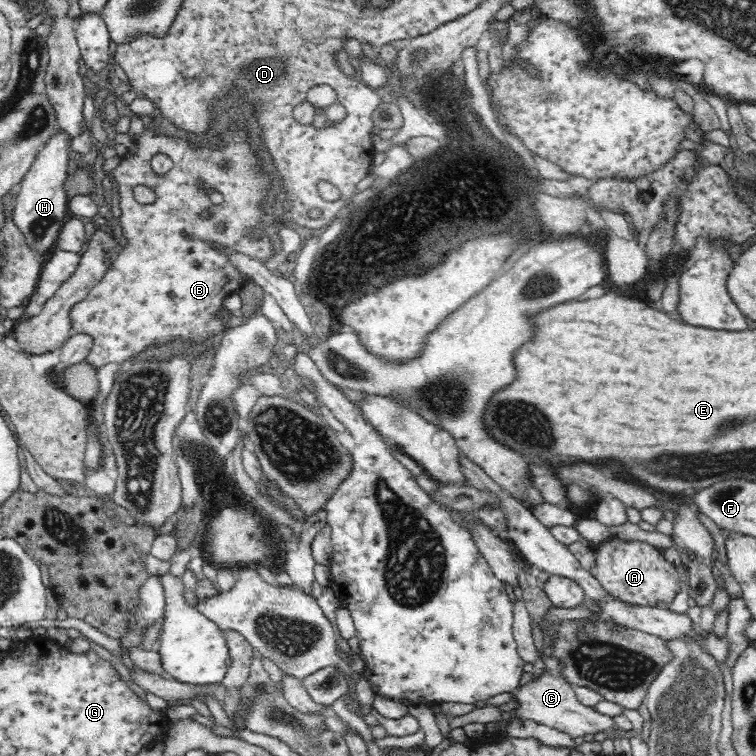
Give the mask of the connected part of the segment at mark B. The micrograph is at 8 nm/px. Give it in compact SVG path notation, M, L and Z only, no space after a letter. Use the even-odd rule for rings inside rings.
M236 124L236 128L232 130L232 132L226 132L226 134L222 134L223 140L219 141L218 145L221 148L217 150L208 148L206 146L190 146L183 140L174 140L174 138L169 137L156 137L152 131L146 130L144 134L138 139L138 143L136 143L138 147L138 151L134 156L130 157L127 155L125 151L122 150L122 162L119 164L117 168L114 168L113 175L118 182L118 190L120 192L120 208L121 215L119 216L120 222L122 224L122 230L124 231L124 235L127 239L127 244L124 246L124 252L120 252L120 256L116 256L116 262L114 262L114 268L102 278L102 282L98 284L93 290L92 293L88 294L86 300L84 302L78 304L78 306L74 306L72 308L72 319L74 319L74 332L84 331L86 333L90 333L92 337L94 337L94 348L90 350L90 354L88 354L85 359L88 363L93 364L95 367L100 368L104 365L110 363L122 363L126 362L126 360L131 360L132 356L138 354L142 350L148 348L148 346L152 344L162 344L162 342L166 342L166 340L182 340L182 342L186 342L186 340L192 340L193 343L197 344L202 340L206 340L206 338L210 338L212 334L214 335L220 330L224 324L226 324L226 309L224 307L223 300L228 297L230 294L234 292L234 290L238 290L240 286L242 286L242 282L244 282L244 276L240 274L238 271L234 270L231 267L231 264L223 257L220 256L217 252L214 252L211 248L208 248L203 243L204 239L214 240L216 242L220 242L222 244L230 245L230 247L248 255L252 255L254 257L258 257L260 259L270 258L272 256L272 242L268 239L267 236L261 237L258 240L254 240L254 235L249 235L254 226L257 223L260 223L262 219L261 212L261 202L262 195L265 195L265 187L269 187L268 177L265 176L264 172L257 172L257 162L254 161L253 151L249 148L247 142L249 140L249 136L246 135L246 126L242 124ZM156 154L166 154L170 160L172 160L172 166L170 166L170 170L168 170L165 174L158 175L152 171L151 160L153 156ZM137 184L145 184L150 186L157 194L157 200L152 205L141 205L134 199L132 195L132 188ZM212 194L221 194L225 198L225 203L220 207L216 207L216 216L210 220L210 222L201 222L197 217L197 212L200 209L203 209L206 206L214 206L212 205L210 196ZM181 232L190 232L198 235L198 240L194 240L194 242L190 242L185 238L180 236Z

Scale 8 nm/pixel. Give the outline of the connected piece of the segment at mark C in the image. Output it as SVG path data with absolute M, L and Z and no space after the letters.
M548 671L540 678L514 692L514 698L519 701L520 707L517 708L519 718L529 718L535 720L538 724L546 724L550 727L562 730L572 738L582 737L584 734L596 734L608 728L614 728L608 715L598 713L594 707L582 705L575 696L573 689L566 680L558 673Z

